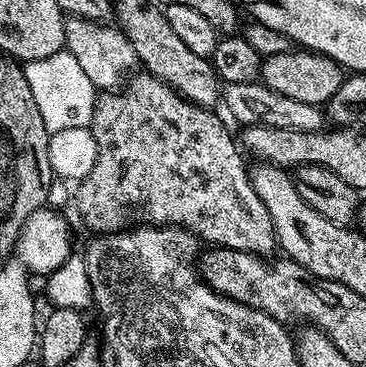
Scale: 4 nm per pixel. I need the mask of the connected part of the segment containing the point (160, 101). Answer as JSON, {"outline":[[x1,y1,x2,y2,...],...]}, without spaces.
{"outline":[[146,73,132,74,122,87,110,93,100,94,95,100,95,112,91,118,90,125,90,131,96,139,97,145,96,164,93,165,92,172,88,176,79,180,74,188,76,191,73,191,73,203,75,199,84,225,92,227,92,232,95,233,110,232,118,224,115,222,126,213,127,207,136,207,137,210,143,211,144,217,147,218,144,220,148,224,160,227,184,227,185,230,193,232,204,244,216,247,232,247,238,251,248,251,254,255,270,256,274,252,271,250,276,250,277,240,273,229,273,221,269,217,269,209,265,209,265,205,261,205,261,197,257,197,257,193,253,189,249,167,248,164,243,164,245,155,237,142,236,136,235,139,231,136,230,129,214,115,215,113,214,110,198,107,196,103,191,103,175,92,165,81,157,78,156,75,148,75]]}

